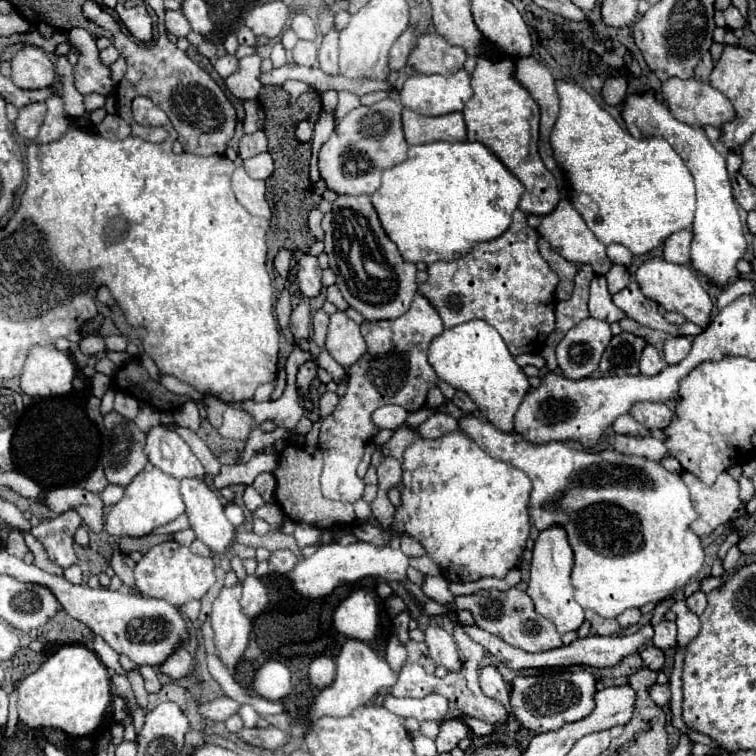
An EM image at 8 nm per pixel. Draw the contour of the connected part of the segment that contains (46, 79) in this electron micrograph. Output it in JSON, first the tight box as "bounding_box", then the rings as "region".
{"bounding_box":[11,46,55,90],"region":[[[23,46],[11,60],[15,86],[25,90],[49,88],[55,80],[55,64],[51,56],[39,46]]]}

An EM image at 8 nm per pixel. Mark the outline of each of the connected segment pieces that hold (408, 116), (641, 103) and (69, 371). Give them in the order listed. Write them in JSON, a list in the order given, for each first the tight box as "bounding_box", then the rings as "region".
[{"bounding_box":[403,108,467,144],"region":[[[409,108],[403,110],[403,134],[409,144],[429,144],[437,140],[457,142],[467,138],[461,112],[443,116],[421,116]]]},{"bounding_box":[623,92,747,288],"region":[[[653,92],[647,94],[633,94],[625,102],[623,120],[627,124],[627,130],[635,138],[651,138],[661,136],[665,138],[675,152],[683,158],[685,166],[695,178],[697,186],[697,210],[693,220],[693,244],[691,244],[691,264],[693,268],[709,278],[717,288],[727,286],[731,280],[739,278],[737,262],[747,250],[747,240],[741,228],[737,202],[733,198],[731,178],[725,168],[725,158],[721,152],[715,150],[715,146],[709,142],[705,132],[697,126],[687,126],[673,118],[669,108],[655,100]]]},{"bounding_box":[21,346,75,396],"region":[[[35,346],[23,366],[21,390],[29,396],[63,396],[71,392],[75,366],[53,346]]]}]

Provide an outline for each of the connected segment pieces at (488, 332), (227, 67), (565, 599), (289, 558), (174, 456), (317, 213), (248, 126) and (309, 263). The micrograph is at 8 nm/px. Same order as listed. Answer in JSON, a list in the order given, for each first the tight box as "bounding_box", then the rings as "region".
[{"bounding_box":[429,320,529,432],"region":[[[471,320],[443,330],[429,346],[429,364],[443,382],[467,392],[483,418],[495,428],[503,432],[513,430],[513,416],[529,390],[529,382],[491,324],[485,320]]]},{"bounding_box":[213,54,239,78],"region":[[[225,54],[225,56],[217,58],[213,66],[215,66],[215,70],[217,70],[217,74],[219,74],[221,78],[227,78],[227,76],[231,76],[231,74],[239,68],[239,58]]]},{"bounding_box":[527,526,585,635],"region":[[[561,526],[541,530],[539,538],[535,540],[533,560],[531,560],[531,580],[527,594],[535,602],[535,610],[555,624],[557,632],[563,635],[571,630],[579,630],[585,622],[583,608],[573,598],[571,586],[571,568],[573,568],[573,550],[567,540],[567,532]]]},{"bounding_box":[269,550,299,576],"region":[[[277,550],[269,558],[269,574],[285,576],[293,570],[293,566],[299,562],[299,558],[291,550]]]},{"bounding_box":[145,426,207,480],"region":[[[155,426],[149,430],[145,442],[145,454],[155,468],[175,478],[205,480],[207,476],[203,464],[191,452],[185,440],[177,432],[167,430],[163,426]]]},{"bounding_box":[309,208,323,240],"region":[[[319,208],[311,210],[309,214],[309,230],[311,234],[317,238],[317,240],[323,240],[323,230],[321,230],[321,218],[323,218],[323,212]]]},{"bounding_box":[243,100,263,134],"region":[[[247,100],[247,102],[243,102],[243,106],[245,106],[245,120],[243,120],[245,134],[261,130],[263,128],[263,108],[259,106],[259,102]]]},{"bounding_box":[297,254,321,298],"region":[[[299,254],[297,262],[299,262],[297,278],[299,278],[301,294],[307,298],[317,296],[321,290],[321,268],[317,264],[317,258],[311,254]]]}]

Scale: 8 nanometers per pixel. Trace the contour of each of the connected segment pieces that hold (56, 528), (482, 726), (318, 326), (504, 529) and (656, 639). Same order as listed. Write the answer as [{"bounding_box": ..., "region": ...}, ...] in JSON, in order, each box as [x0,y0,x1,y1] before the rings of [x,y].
[{"bounding_box":[31,510,81,568],"region":[[[73,510],[55,516],[53,520],[45,520],[39,526],[31,528],[31,534],[47,548],[49,558],[67,568],[77,562],[73,550],[73,534],[81,526],[81,516]]]},{"bounding_box":[459,716,497,736],"region":[[[459,716],[459,720],[471,730],[473,736],[489,736],[489,734],[495,734],[497,732],[497,726],[489,724],[489,722],[483,722],[483,720],[477,720],[477,718],[469,718],[469,716]]]},{"bounding_box":[313,310,329,348],"region":[[[317,310],[313,314],[313,342],[323,348],[325,346],[325,336],[327,336],[327,326],[329,326],[329,316],[323,310]]]},{"bounding_box":[393,430,531,582],"region":[[[459,430],[435,440],[419,438],[405,450],[403,458],[403,498],[395,512],[393,530],[399,534],[409,532],[415,540],[419,540],[427,554],[443,568],[443,576],[451,582],[473,582],[485,576],[505,578],[505,574],[517,566],[529,538],[531,524],[527,506],[531,480],[527,474],[503,460],[491,458]]]},{"bounding_box":[653,620,677,650],"region":[[[663,620],[655,626],[655,636],[653,636],[653,644],[661,650],[669,650],[669,648],[675,648],[677,644],[677,626],[675,622],[669,622],[669,620]]]}]

